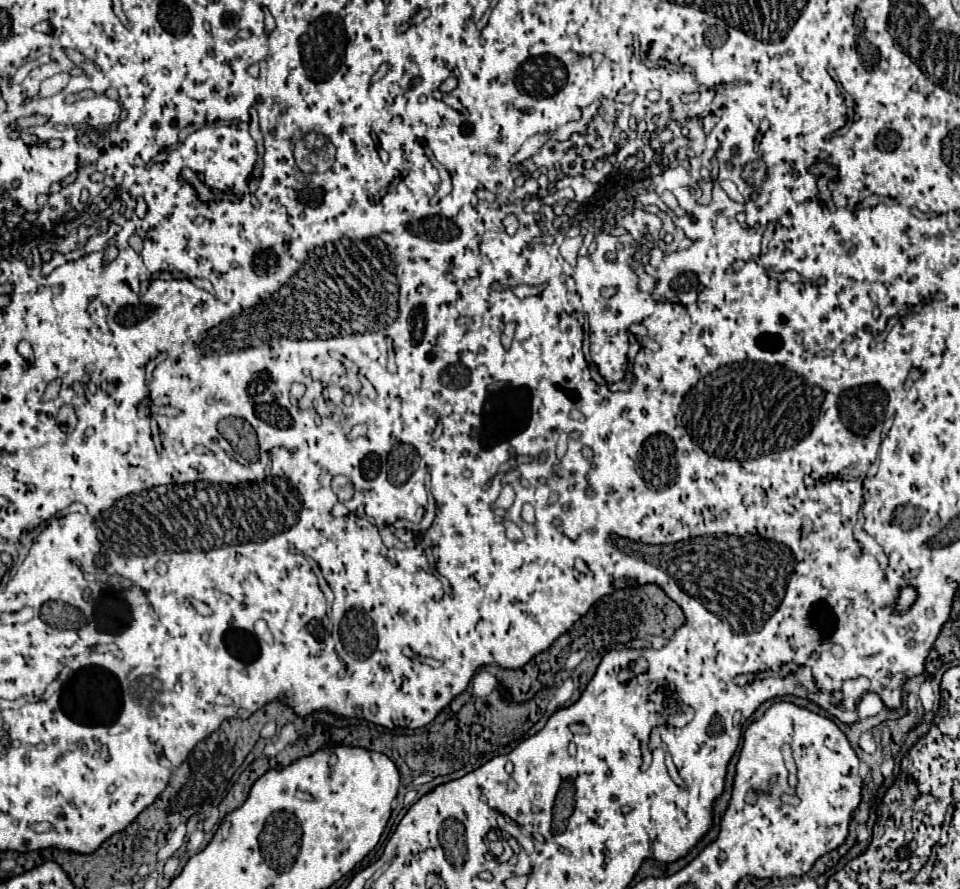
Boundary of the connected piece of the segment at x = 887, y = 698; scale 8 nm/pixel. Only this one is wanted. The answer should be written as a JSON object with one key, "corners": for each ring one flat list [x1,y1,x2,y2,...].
{"corners":[[901,687,893,691,881,691,881,697,889,709,899,709,901,707]]}

